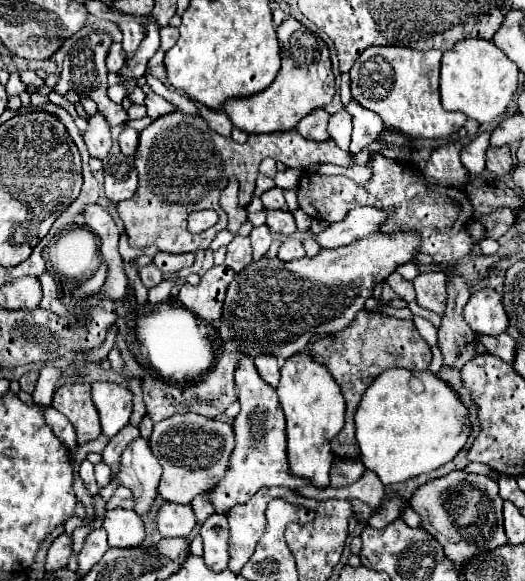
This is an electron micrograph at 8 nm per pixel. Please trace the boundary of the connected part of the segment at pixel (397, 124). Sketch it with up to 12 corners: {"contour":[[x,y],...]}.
{"contour":[[367,47],[351,93],[409,137],[457,133],[439,49]]}

